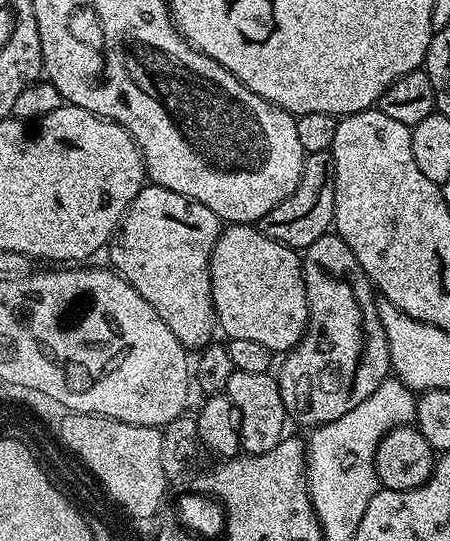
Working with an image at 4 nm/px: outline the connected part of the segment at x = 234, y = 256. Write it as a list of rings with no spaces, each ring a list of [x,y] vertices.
[[[230,224],[219,233],[214,251],[210,253],[210,287],[218,324],[227,339],[256,340],[256,344],[264,344],[264,348],[272,352],[289,352],[306,332],[310,309],[302,279],[299,251],[262,234],[257,225]]]

